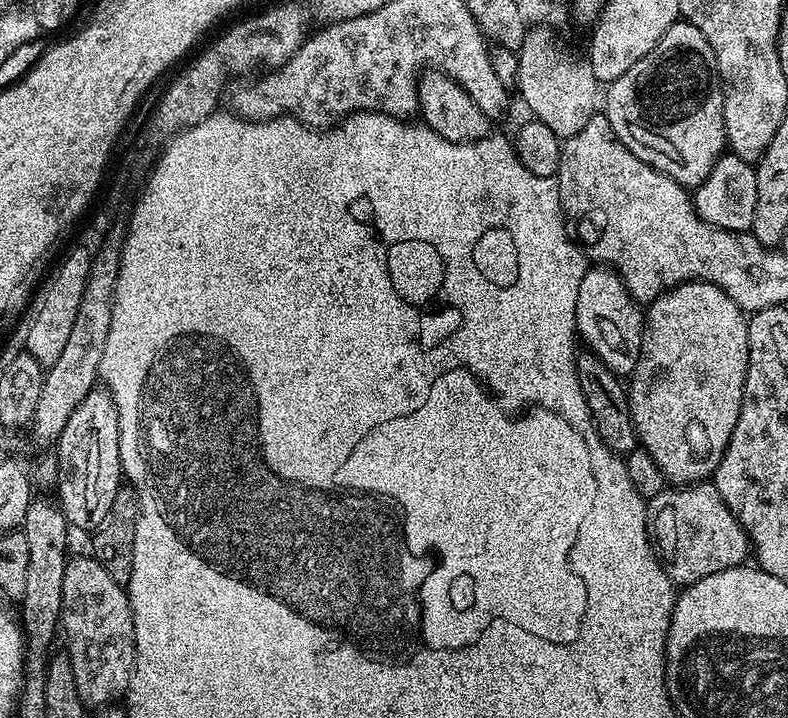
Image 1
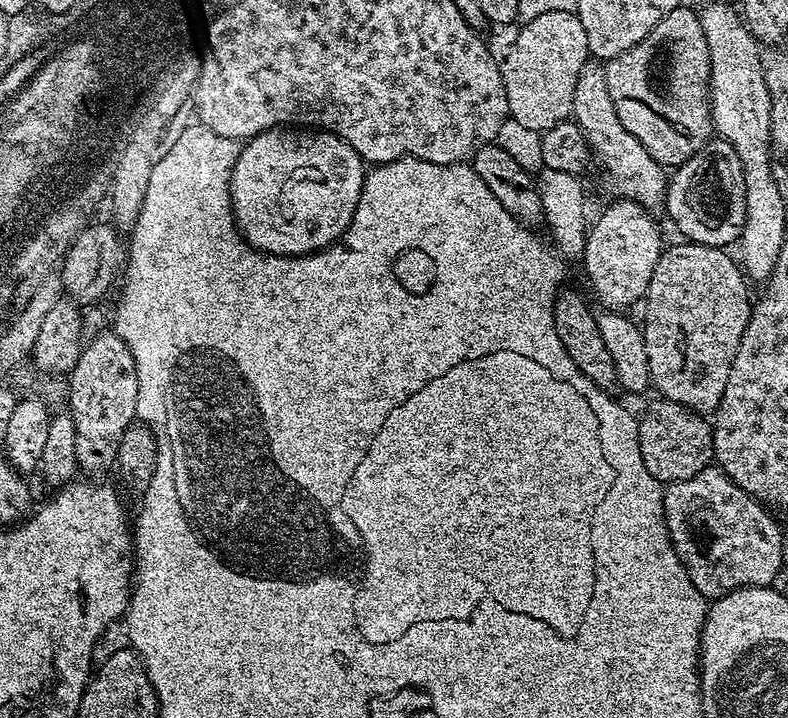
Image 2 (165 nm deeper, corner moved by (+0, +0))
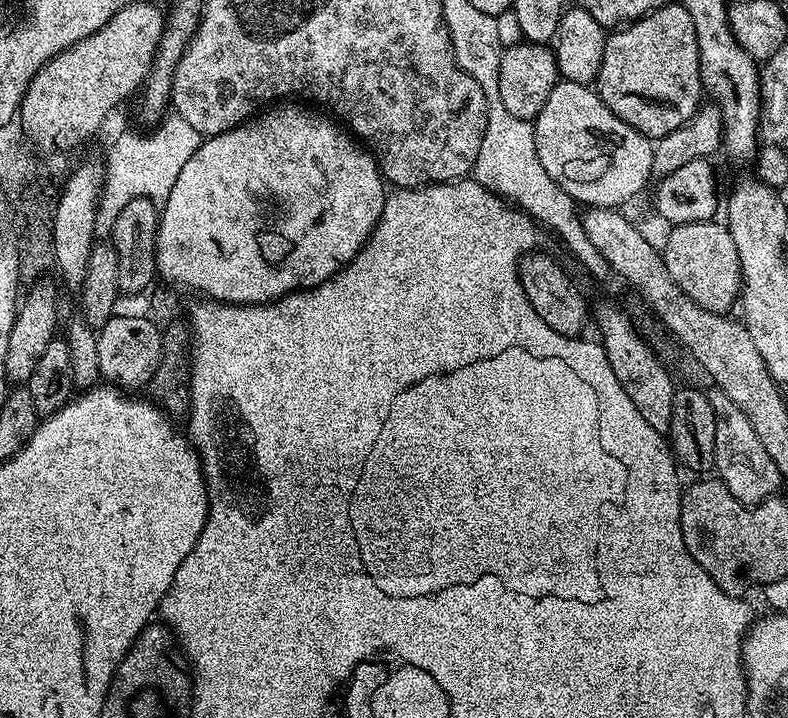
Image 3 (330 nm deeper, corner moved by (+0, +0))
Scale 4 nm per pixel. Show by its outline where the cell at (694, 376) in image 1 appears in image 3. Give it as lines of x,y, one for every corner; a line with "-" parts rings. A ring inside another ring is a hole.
715,219
700,222
686,222
677,224
671,229
672,233
664,240
662,245
662,255
665,266
670,272
670,276
677,283
677,286
684,291
684,295
689,296
700,307
706,311
717,313
727,313
727,308
732,303
737,303
742,292
742,281
740,278
740,259
738,258
738,246
734,246
734,238
730,234
727,223
716,224

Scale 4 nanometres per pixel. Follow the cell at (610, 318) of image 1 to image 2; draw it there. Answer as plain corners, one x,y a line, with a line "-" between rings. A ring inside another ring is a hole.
623,198
613,199
613,204
601,214
597,220
591,221
584,238
584,272
592,283
592,292
601,300
603,307
608,310
628,310
637,300
643,301
648,294
650,278
654,275
654,266
658,266
658,258
662,251
660,244
660,228
649,209
635,204
633,200

